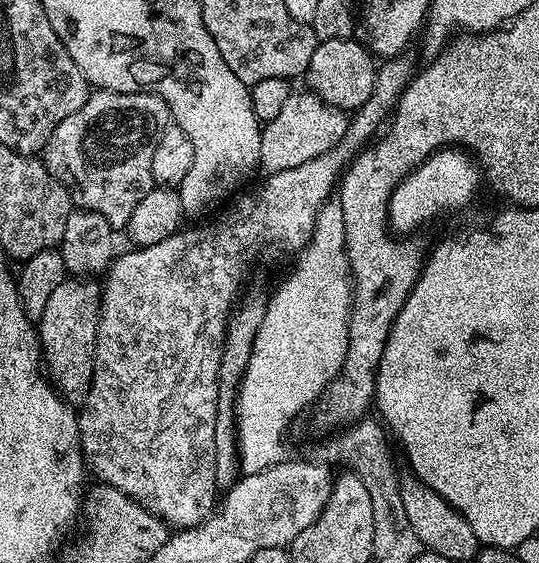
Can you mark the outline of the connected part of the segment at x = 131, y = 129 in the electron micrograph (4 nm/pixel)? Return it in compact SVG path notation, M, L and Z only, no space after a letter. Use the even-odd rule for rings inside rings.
M95 89L77 113L69 113L53 129L41 158L49 173L67 184L67 190L77 197L82 210L101 213L112 229L123 229L129 217L133 217L133 209L141 205L141 197L156 186L153 152L157 150L161 133L171 122L171 110L160 95Z

